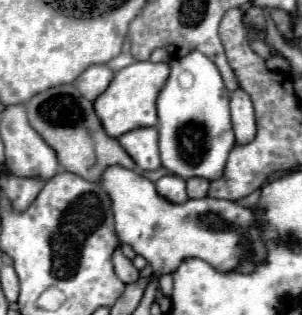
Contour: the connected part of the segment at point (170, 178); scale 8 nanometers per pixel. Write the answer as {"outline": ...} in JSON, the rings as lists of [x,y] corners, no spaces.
{"outline":[[[166,175],[166,177],[158,179],[156,181],[156,191],[164,199],[168,199],[170,203],[186,203],[188,201],[186,181],[182,177],[176,177],[176,175]]]}

